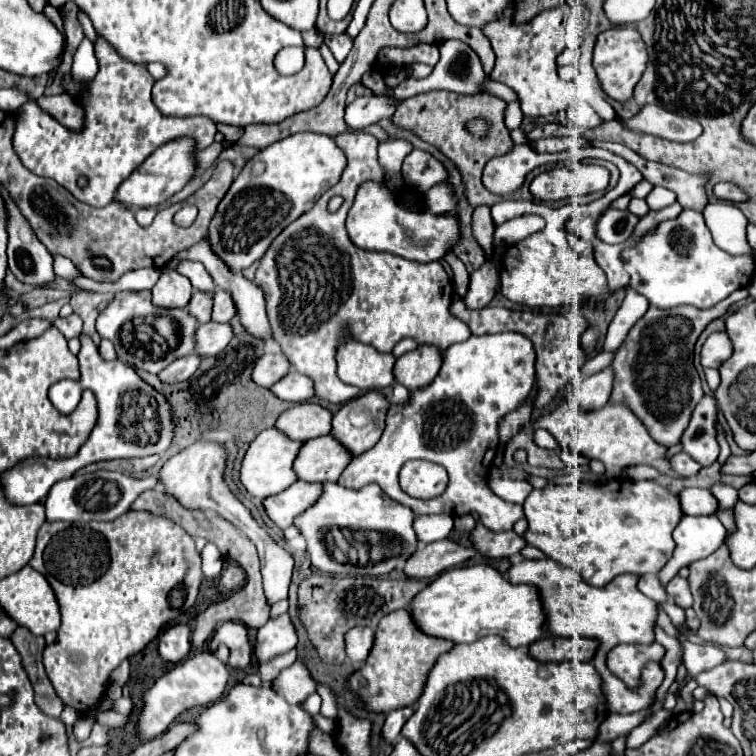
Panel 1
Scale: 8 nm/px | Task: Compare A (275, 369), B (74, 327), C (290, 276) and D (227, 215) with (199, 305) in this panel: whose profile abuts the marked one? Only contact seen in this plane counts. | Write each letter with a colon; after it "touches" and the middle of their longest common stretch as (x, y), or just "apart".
A: apart
B: apart
C: apart
D: apart

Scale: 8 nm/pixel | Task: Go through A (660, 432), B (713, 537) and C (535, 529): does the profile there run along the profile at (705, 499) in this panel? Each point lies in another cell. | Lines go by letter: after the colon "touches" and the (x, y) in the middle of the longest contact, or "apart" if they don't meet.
A: apart
B: touches (699, 515)
C: touches (680, 505)

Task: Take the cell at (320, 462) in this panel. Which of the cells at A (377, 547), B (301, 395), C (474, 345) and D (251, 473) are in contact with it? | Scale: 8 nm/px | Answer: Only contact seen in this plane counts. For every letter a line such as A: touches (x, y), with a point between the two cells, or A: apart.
A: touches (329, 481)
B: apart
C: touches (344, 469)
D: touches (294, 461)

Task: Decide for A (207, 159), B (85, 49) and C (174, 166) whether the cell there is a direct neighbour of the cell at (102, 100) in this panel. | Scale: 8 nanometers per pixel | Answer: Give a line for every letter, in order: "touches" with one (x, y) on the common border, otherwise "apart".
A: touches (205, 146)
B: touches (97, 63)
C: touches (150, 154)

